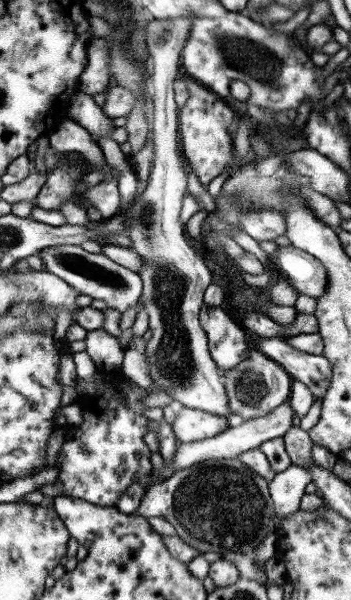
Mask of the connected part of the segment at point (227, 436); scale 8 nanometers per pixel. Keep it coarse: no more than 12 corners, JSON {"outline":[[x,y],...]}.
{"outline":[[286,401],[212,438],[178,442],[164,479],[202,460],[236,459],[282,437],[295,414]]}

